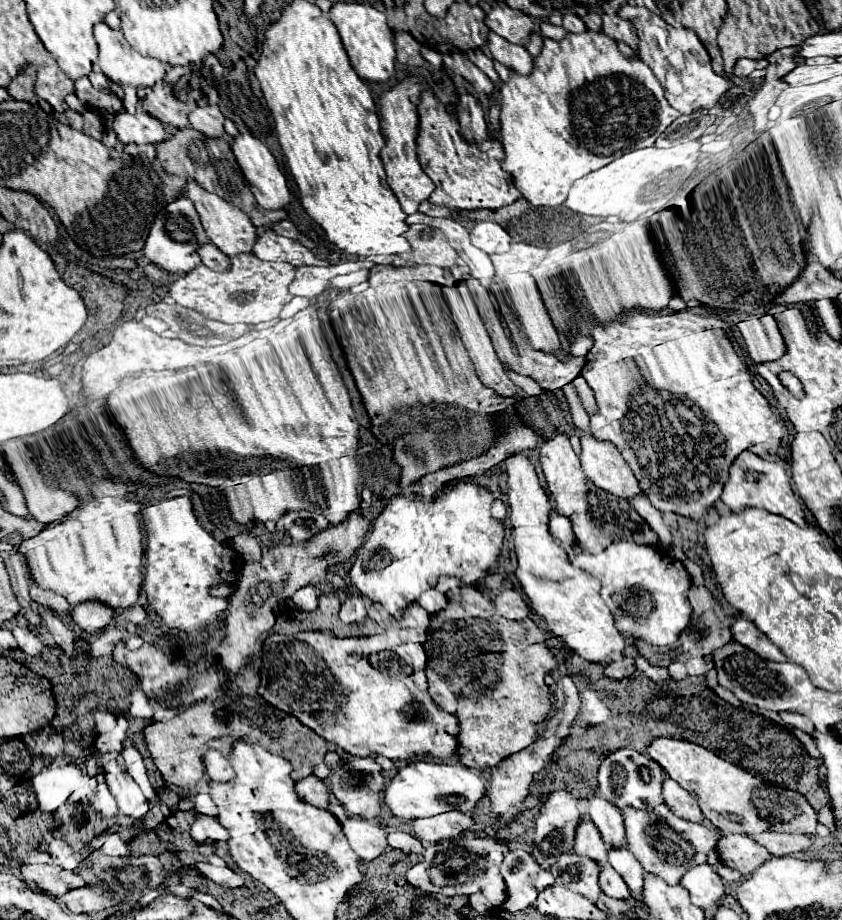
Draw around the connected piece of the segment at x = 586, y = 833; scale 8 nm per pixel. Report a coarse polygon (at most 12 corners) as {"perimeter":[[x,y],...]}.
{"perimeter":[[584,814],[574,836],[574,850],[596,862],[608,854],[598,828]]}

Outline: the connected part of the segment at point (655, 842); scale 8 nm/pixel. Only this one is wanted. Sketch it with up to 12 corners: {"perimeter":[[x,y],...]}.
{"perimeter":[[664,802],[622,808],[626,848],[678,884],[718,834]]}

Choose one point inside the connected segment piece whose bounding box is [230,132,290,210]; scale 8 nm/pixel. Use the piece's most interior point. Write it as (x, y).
(260, 168)

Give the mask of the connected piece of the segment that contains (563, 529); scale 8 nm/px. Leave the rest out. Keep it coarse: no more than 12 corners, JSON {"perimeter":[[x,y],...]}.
{"perimeter":[[562,514],[550,518],[550,532],[564,544],[574,544],[570,520]]}

